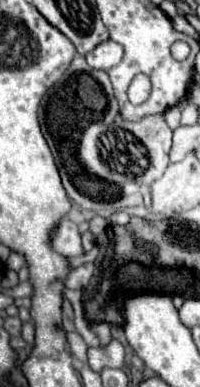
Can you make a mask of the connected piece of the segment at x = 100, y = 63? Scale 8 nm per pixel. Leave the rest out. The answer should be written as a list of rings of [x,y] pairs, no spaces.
[[[105,40],[93,52],[87,54],[87,64],[93,66],[95,70],[109,70],[117,66],[121,58],[123,58],[123,46],[119,46],[113,40]]]

